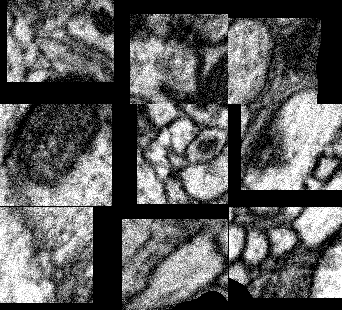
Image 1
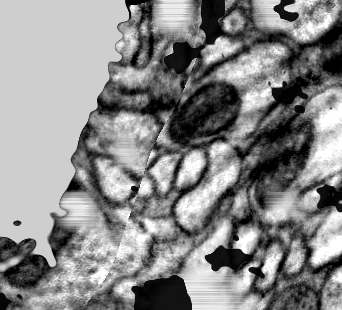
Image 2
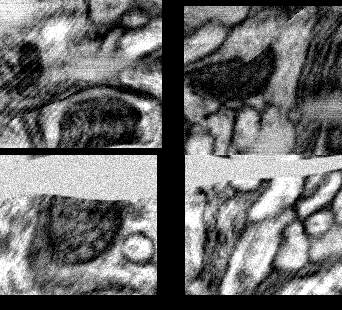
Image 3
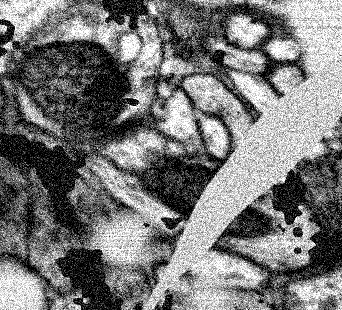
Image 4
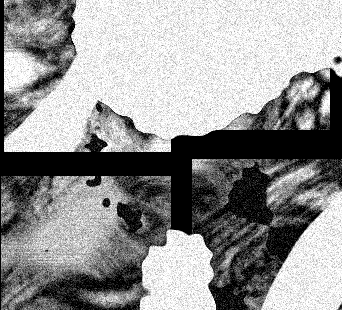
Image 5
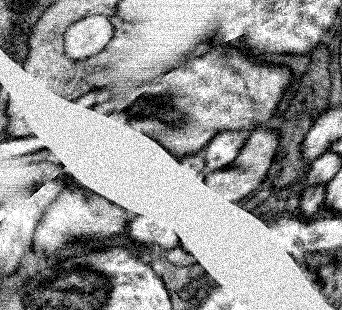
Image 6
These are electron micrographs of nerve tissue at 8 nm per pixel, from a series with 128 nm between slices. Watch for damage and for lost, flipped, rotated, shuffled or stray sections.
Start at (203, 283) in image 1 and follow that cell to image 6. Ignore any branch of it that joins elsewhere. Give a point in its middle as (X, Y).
(335, 124)

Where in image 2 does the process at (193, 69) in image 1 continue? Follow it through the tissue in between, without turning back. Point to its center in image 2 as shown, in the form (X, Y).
(134, 137)

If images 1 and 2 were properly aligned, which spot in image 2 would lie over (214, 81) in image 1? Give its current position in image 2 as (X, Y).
(201, 97)

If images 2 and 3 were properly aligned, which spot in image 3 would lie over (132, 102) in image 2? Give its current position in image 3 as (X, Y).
(114, 18)

